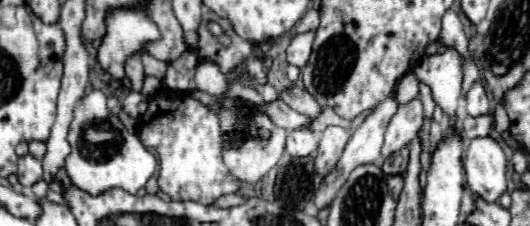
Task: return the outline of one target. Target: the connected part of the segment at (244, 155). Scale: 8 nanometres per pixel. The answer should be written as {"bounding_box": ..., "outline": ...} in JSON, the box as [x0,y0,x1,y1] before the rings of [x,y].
{"bounding_box":[224,112,286,184],"outline":[[[256,112],[254,122],[256,126],[270,132],[268,140],[246,138],[240,146],[228,146],[224,150],[224,164],[228,166],[228,170],[238,180],[248,184],[254,184],[266,176],[266,172],[282,156],[284,140],[286,140],[286,130],[274,126],[266,114]]]}

